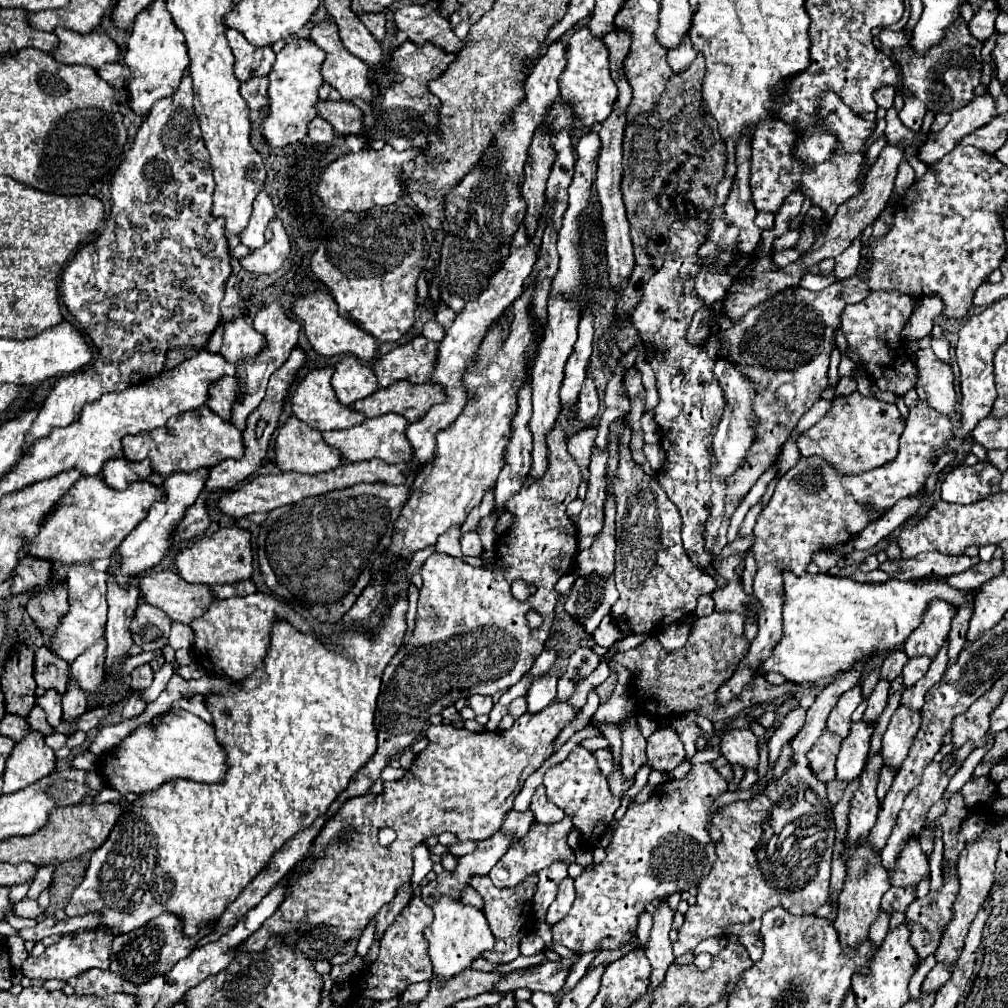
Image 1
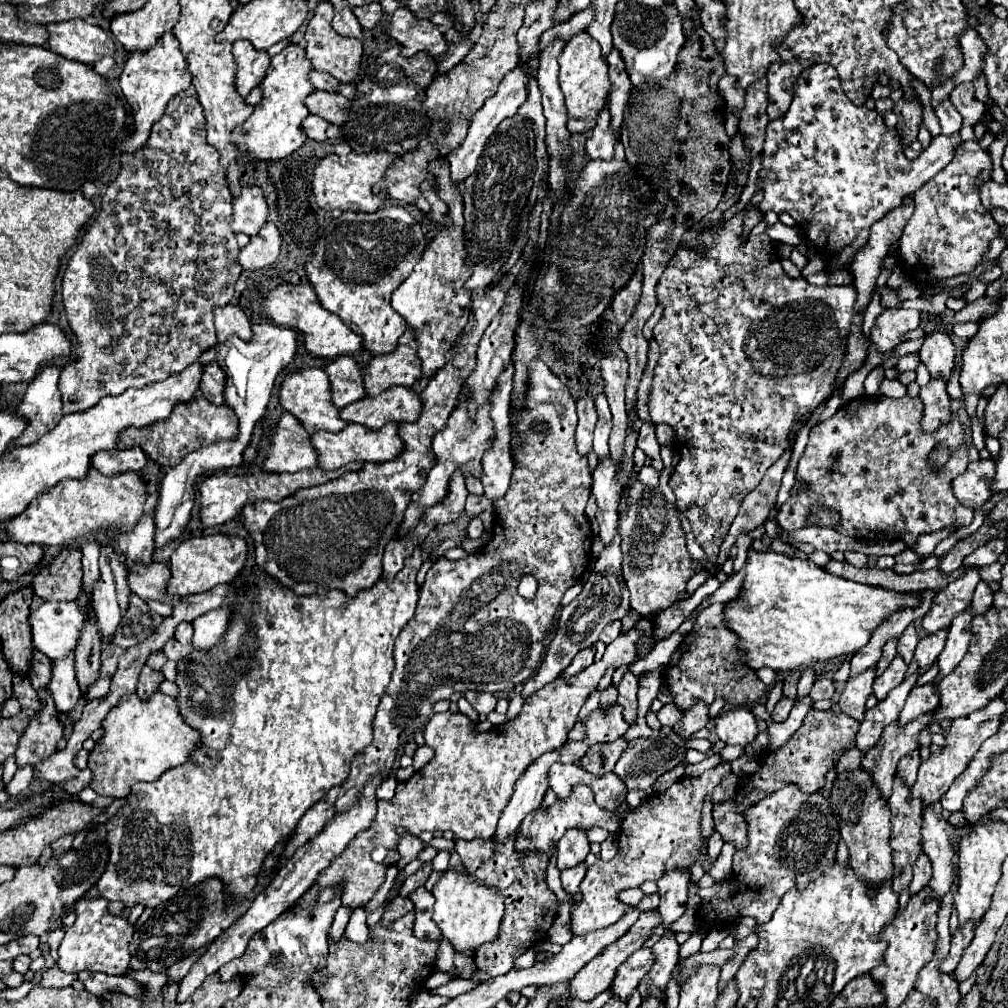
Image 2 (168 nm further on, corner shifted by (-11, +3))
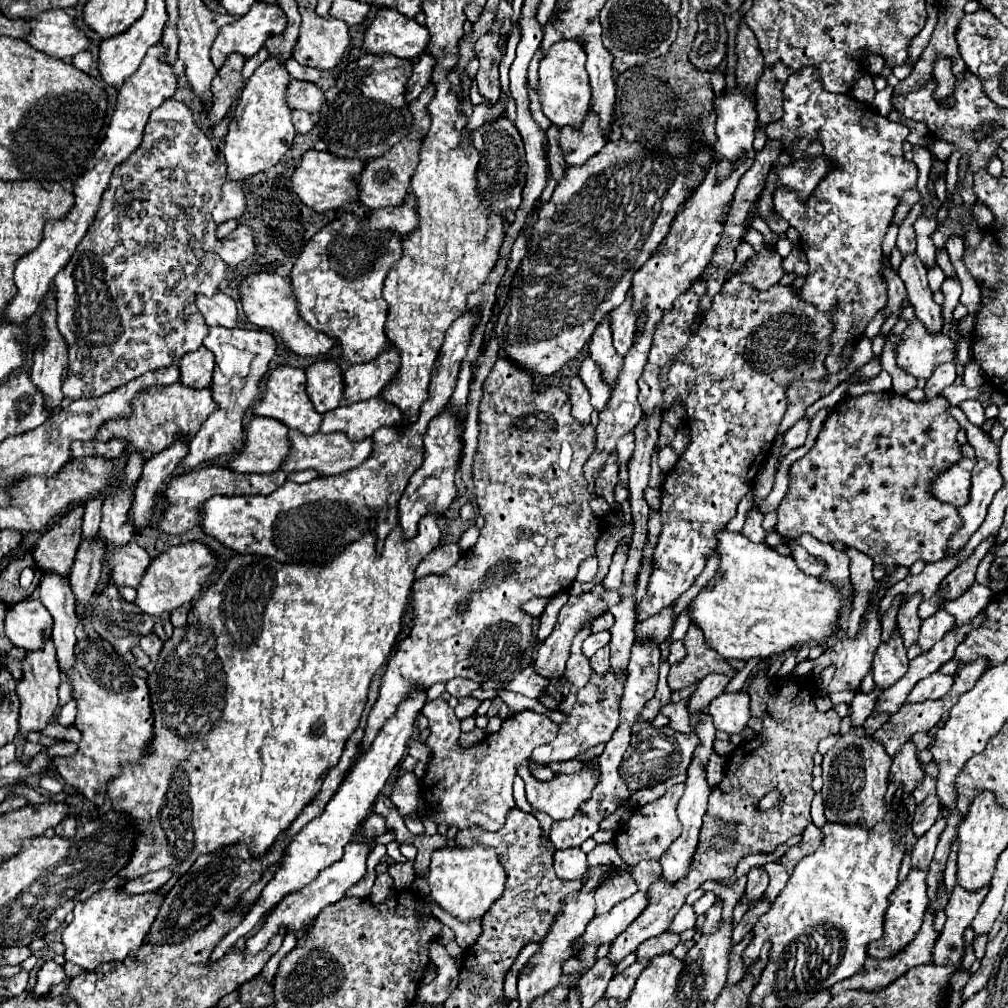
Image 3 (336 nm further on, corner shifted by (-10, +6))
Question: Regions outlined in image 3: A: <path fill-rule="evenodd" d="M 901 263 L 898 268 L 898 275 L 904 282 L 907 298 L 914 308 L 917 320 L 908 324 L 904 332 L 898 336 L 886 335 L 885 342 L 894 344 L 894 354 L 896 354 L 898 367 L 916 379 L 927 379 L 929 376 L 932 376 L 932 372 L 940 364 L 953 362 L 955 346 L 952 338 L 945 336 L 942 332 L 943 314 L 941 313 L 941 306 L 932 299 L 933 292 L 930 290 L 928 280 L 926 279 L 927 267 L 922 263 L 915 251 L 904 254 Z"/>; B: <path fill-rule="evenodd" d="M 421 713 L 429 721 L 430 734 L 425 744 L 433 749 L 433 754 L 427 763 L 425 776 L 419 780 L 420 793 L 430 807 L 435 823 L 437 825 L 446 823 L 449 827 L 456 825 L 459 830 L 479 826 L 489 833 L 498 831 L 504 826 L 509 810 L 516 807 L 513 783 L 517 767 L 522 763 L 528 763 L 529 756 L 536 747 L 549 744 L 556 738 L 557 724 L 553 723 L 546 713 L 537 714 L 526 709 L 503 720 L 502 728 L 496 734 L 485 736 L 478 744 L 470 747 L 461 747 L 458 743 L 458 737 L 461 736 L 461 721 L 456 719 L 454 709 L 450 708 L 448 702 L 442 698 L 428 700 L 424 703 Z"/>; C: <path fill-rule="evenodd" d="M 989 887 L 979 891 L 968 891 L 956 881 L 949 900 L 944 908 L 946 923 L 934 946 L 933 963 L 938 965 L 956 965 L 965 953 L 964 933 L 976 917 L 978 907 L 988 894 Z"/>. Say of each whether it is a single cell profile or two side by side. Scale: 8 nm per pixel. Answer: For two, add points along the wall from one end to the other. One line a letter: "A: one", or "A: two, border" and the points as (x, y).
A: two, border (917, 320), (929, 331), (934, 333), (941, 332)
B: one
C: one

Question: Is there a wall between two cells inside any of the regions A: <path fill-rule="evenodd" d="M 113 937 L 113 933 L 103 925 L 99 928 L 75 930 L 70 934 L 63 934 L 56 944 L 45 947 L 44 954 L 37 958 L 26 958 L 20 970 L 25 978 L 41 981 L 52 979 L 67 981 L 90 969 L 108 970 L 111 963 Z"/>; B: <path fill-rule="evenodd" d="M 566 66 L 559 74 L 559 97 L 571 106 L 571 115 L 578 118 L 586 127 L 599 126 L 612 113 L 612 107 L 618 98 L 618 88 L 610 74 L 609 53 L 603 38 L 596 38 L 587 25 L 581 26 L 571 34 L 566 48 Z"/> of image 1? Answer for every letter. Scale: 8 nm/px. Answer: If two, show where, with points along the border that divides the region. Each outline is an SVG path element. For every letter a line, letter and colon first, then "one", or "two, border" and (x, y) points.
A: one
B: one

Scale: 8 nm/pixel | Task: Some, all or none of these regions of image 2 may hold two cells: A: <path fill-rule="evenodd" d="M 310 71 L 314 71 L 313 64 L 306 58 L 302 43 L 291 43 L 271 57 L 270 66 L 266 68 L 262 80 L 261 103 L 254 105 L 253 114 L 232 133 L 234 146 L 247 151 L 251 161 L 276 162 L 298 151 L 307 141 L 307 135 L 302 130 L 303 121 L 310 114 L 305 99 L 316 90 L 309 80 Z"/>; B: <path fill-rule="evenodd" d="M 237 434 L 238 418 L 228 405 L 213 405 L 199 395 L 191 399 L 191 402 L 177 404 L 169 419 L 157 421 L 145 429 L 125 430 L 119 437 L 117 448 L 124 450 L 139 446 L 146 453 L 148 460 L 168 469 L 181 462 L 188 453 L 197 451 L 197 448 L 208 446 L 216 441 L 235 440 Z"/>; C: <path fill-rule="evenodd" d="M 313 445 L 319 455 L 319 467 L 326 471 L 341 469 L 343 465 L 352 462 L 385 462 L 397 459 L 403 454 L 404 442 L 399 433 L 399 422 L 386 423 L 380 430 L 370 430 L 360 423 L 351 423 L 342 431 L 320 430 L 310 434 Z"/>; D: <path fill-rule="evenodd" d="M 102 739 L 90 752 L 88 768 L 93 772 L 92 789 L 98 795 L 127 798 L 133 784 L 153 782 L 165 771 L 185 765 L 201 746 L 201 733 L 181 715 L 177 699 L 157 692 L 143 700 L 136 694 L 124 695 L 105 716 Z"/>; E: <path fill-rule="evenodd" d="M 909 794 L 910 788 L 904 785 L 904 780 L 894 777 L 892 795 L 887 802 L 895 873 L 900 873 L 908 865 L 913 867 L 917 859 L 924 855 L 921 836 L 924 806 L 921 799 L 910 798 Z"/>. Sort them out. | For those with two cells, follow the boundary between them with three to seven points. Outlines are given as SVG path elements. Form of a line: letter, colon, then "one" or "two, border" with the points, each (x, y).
A: one
B: one
C: one
D: one
E: one

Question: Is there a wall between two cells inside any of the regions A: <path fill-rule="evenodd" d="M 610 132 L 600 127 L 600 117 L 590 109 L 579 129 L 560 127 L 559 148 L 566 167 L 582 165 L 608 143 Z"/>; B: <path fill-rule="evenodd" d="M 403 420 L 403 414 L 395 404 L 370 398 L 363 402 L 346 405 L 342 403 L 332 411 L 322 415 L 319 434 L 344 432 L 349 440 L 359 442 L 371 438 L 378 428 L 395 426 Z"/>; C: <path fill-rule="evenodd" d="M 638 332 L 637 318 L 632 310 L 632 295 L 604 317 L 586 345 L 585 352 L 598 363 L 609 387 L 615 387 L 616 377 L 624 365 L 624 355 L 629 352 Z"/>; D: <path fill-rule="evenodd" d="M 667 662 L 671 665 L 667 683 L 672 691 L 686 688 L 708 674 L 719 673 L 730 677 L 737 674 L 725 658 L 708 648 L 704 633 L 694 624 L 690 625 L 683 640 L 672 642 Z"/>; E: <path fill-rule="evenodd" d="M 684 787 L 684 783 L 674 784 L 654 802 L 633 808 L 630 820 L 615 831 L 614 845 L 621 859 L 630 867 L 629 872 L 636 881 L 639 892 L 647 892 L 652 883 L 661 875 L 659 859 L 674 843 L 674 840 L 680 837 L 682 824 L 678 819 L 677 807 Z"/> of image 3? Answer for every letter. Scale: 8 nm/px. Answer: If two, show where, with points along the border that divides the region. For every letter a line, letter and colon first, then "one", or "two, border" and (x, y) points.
A: one
B: one
C: two, border (610, 317), (611, 346), (623, 356)
D: two, border (683, 640), (685, 655), (679, 662), (671, 665)
E: two, border (658, 860), (642, 858), (630, 867)

